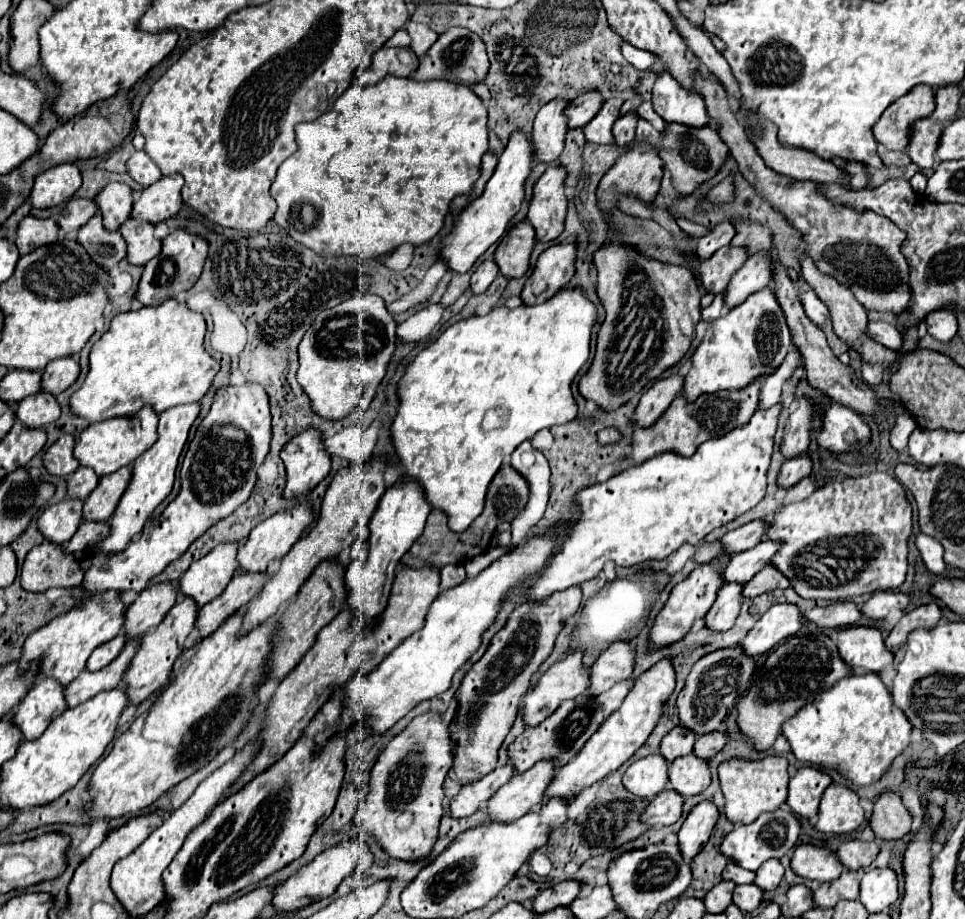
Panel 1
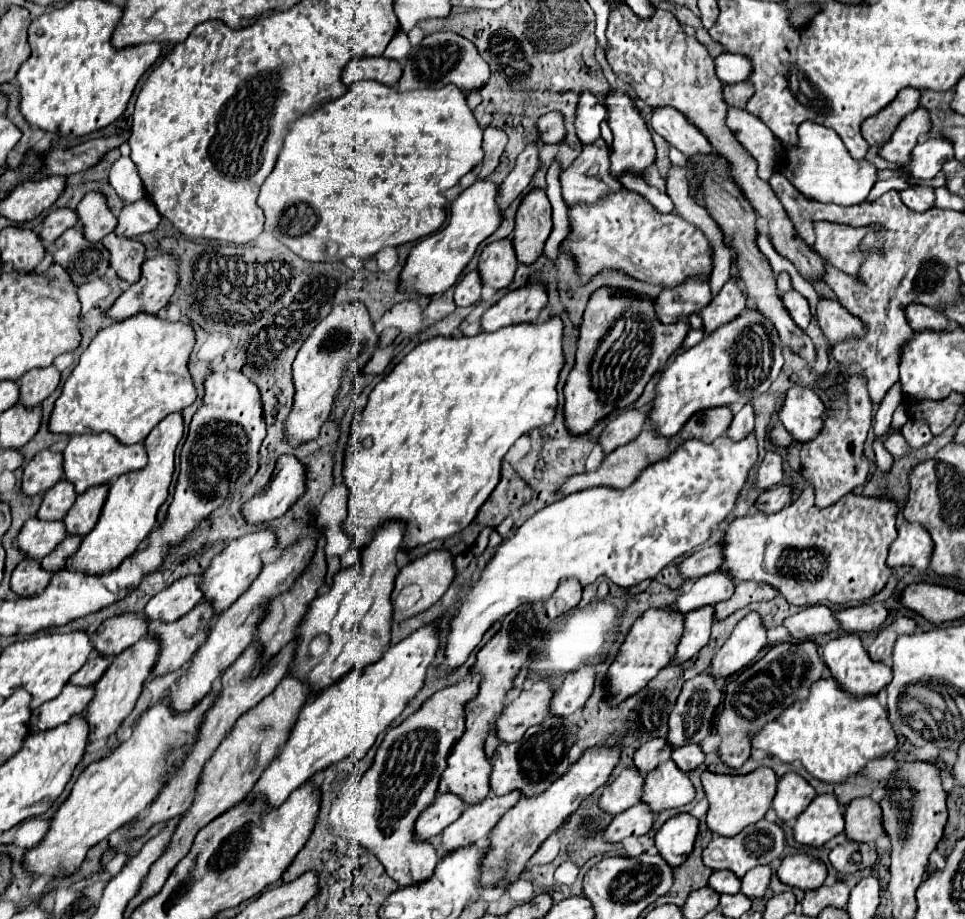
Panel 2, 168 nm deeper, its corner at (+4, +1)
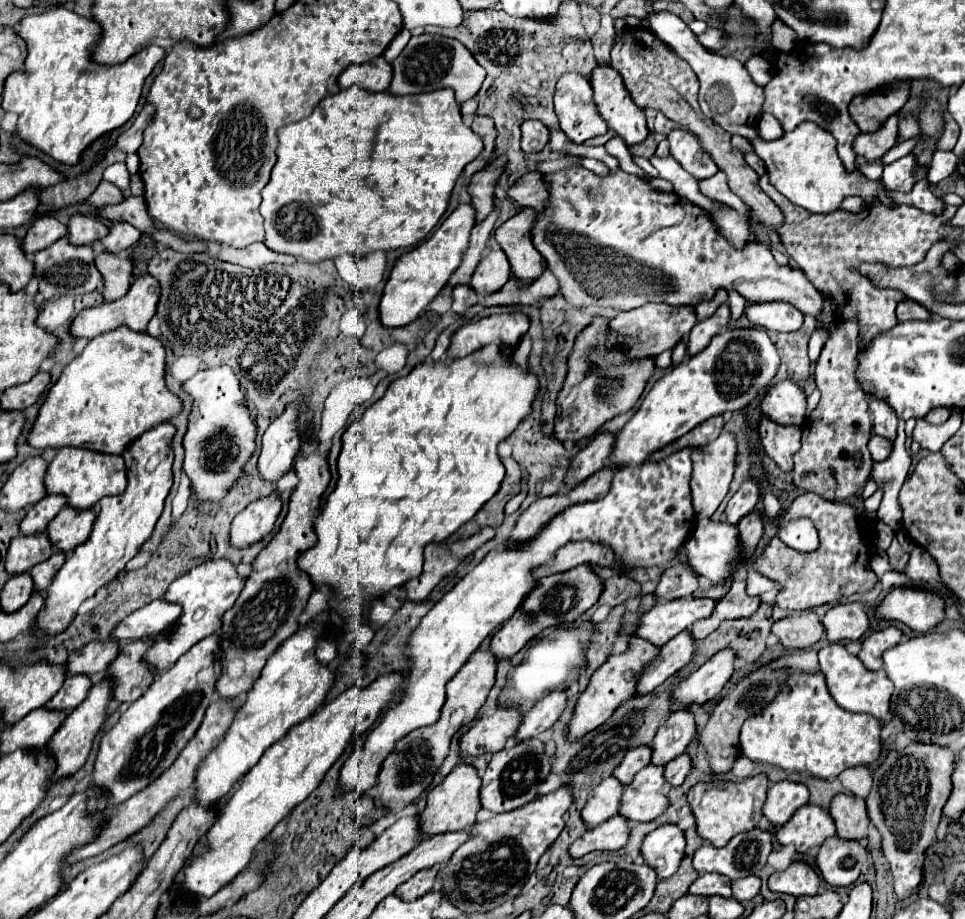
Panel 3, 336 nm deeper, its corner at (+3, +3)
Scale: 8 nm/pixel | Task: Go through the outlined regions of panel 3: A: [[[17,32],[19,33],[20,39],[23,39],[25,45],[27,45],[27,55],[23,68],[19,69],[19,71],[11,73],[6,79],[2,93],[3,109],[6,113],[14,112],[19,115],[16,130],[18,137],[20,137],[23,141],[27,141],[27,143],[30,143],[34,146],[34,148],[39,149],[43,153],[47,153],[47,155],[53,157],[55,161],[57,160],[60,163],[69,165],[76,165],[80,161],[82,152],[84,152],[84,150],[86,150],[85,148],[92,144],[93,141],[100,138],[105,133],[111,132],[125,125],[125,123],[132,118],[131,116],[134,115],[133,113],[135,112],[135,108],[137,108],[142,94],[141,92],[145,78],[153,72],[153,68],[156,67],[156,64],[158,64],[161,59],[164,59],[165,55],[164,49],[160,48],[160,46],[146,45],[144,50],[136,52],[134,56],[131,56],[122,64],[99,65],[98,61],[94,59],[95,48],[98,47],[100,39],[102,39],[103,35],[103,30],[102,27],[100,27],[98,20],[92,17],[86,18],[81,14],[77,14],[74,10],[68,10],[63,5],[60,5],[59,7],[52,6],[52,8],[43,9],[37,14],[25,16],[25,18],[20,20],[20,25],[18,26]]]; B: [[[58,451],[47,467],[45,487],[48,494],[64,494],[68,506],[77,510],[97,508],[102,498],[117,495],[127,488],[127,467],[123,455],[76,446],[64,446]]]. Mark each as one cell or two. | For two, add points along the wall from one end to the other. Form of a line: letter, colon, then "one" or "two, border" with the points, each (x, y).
A: one
B: one

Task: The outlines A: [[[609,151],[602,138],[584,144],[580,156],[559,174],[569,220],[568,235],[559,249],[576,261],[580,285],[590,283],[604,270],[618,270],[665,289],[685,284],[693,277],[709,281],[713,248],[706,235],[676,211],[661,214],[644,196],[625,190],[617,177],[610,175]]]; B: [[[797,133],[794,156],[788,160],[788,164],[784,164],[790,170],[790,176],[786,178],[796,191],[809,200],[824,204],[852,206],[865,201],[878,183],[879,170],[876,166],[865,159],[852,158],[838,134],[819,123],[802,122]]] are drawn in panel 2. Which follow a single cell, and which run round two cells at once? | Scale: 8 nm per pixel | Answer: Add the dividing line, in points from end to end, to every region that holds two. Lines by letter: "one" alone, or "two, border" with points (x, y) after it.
A: two, border (623, 188), (603, 196), (593, 204), (579, 202), (568, 206)
B: one

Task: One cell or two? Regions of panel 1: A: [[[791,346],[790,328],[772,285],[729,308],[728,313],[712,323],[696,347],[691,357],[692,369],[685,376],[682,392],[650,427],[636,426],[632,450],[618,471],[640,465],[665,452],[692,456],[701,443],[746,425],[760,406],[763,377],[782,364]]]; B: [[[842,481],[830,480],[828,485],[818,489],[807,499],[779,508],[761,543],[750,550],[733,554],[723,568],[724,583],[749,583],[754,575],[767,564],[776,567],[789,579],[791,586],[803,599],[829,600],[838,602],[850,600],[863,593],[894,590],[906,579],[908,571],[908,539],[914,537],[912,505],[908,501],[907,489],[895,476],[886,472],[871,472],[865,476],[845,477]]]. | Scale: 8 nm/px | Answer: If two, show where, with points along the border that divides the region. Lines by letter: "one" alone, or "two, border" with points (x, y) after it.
A: two, border (762, 377), (755, 377), (740, 389), (705, 392), (694, 399), (687, 399), (681, 392)
B: two, border (765, 537), (776, 540), (779, 543), (778, 550), (769, 559), (769, 563)

